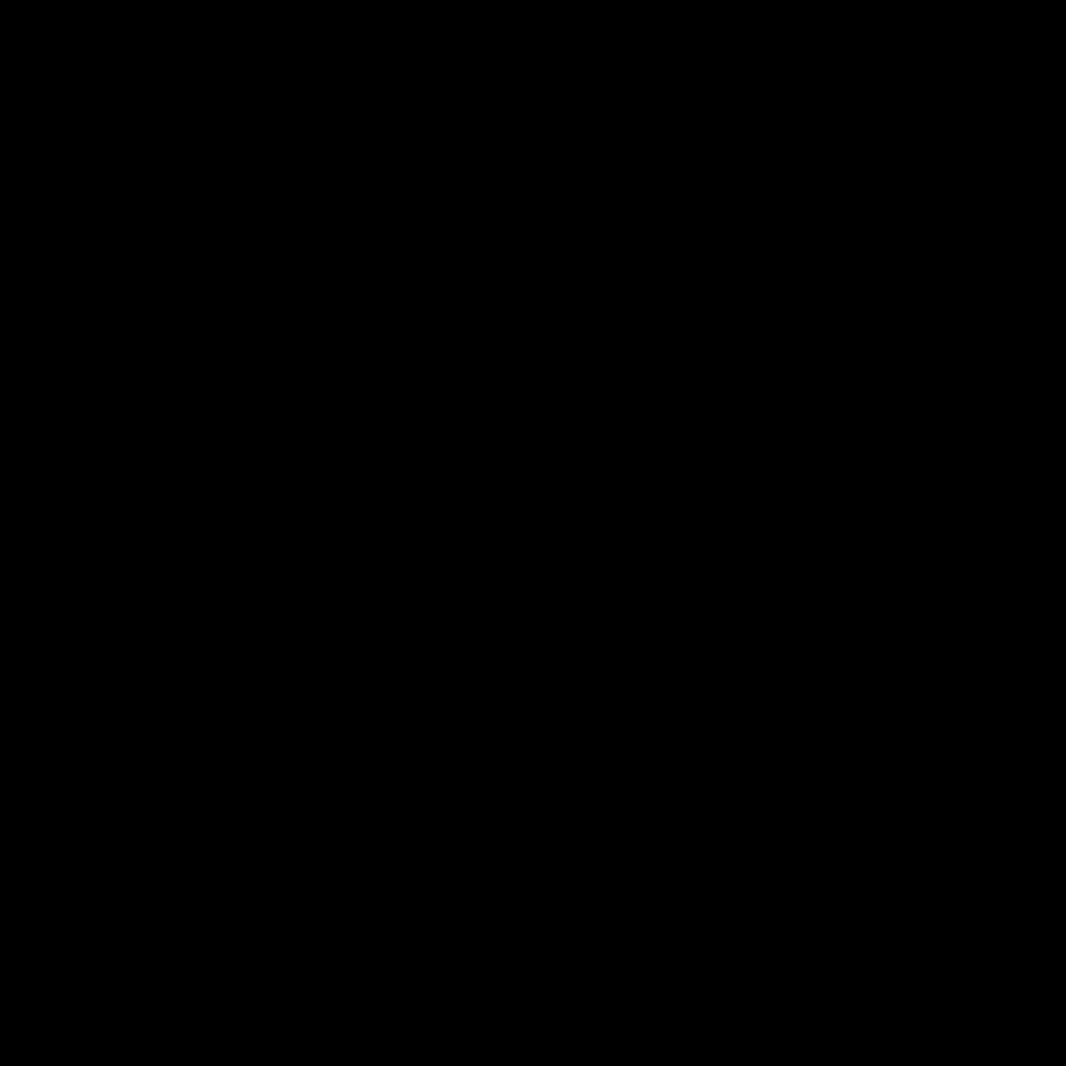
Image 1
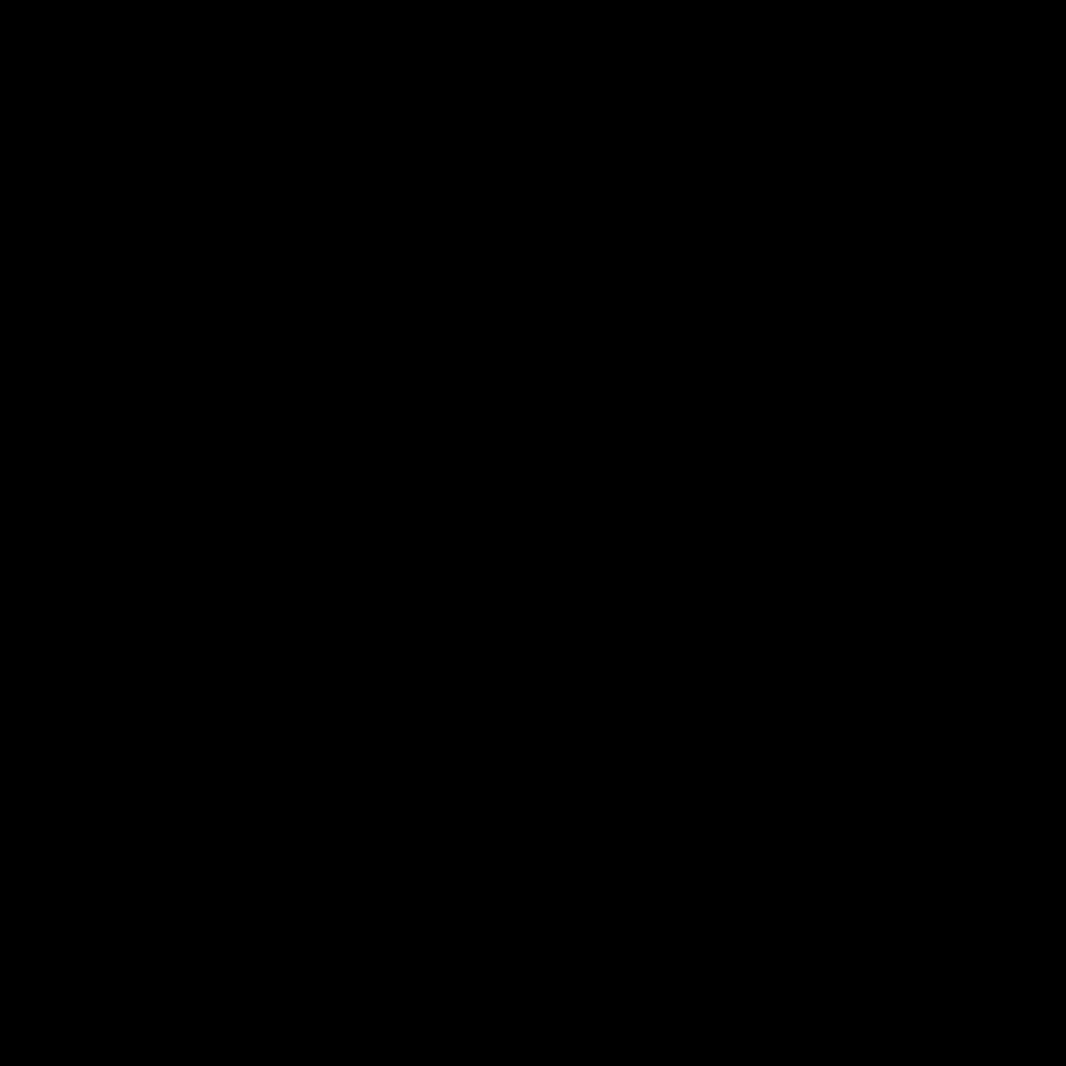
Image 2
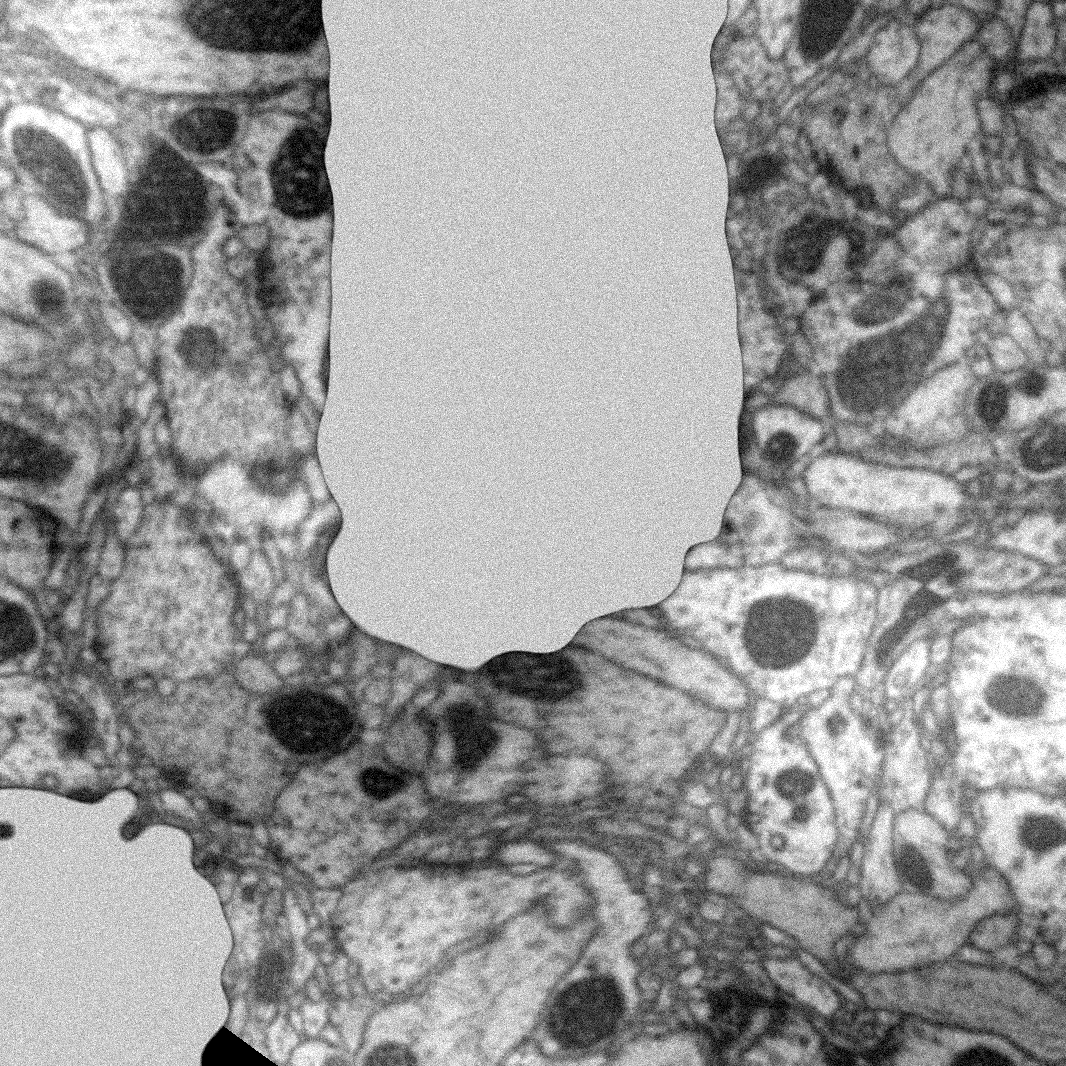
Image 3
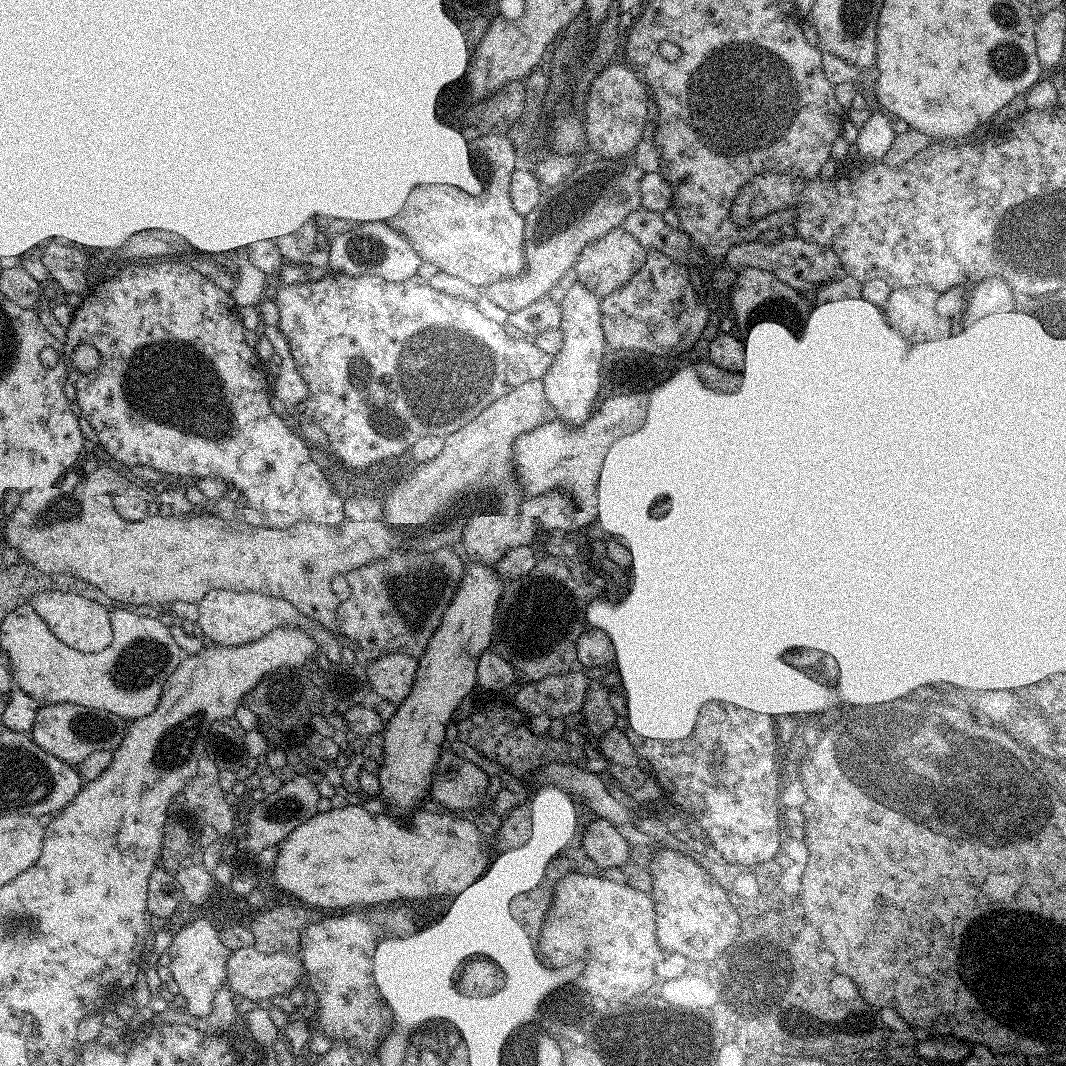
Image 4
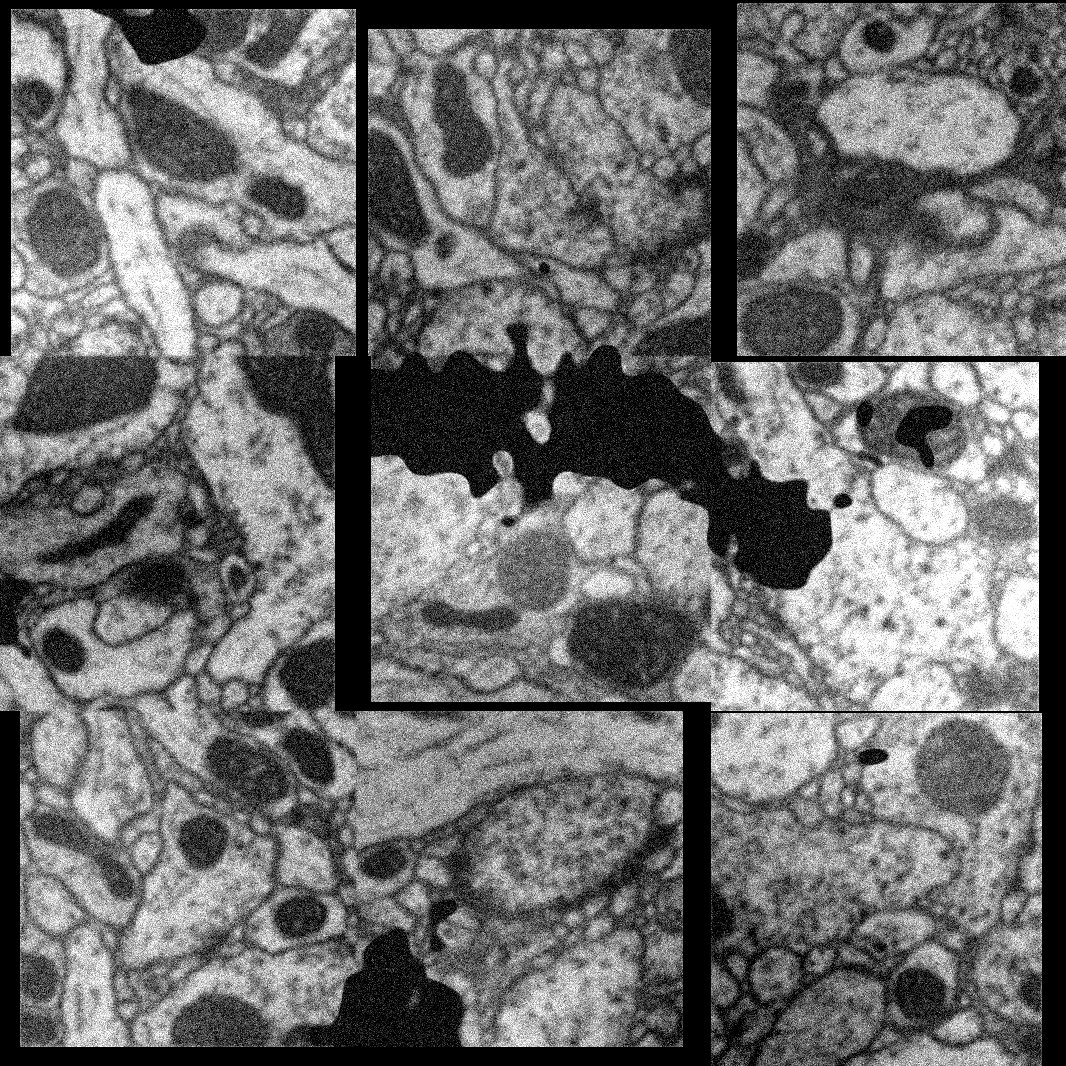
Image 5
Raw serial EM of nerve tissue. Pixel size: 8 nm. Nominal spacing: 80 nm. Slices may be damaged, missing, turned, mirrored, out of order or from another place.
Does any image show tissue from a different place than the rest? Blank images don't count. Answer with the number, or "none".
3

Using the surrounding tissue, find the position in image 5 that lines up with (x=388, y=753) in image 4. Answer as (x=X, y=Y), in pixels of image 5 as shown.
(x=936, y=21)

